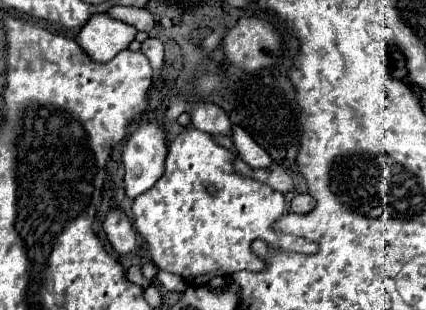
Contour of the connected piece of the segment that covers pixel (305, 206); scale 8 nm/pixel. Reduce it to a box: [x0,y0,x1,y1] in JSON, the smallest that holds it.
[291,195,315,213]

